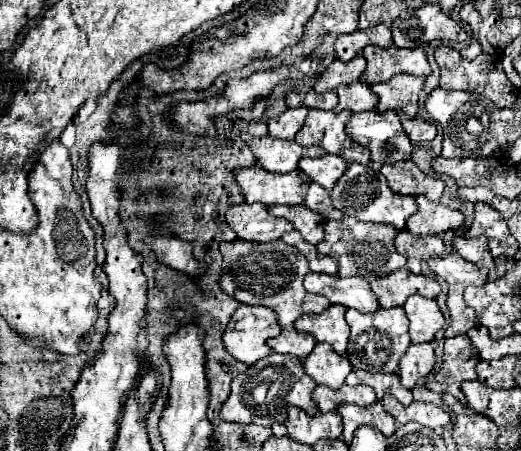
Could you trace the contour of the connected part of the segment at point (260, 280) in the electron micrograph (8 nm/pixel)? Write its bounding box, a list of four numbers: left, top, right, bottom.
[220,240,330,326]

